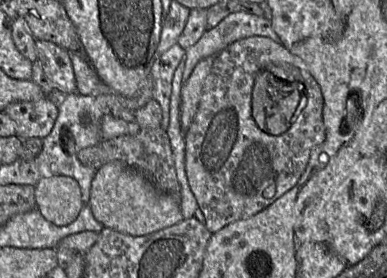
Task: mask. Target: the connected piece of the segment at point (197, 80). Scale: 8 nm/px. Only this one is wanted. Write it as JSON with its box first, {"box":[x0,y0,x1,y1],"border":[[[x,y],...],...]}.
{"box":[180,56,215,135],"border":[[[215,56],[199,61],[189,78],[182,84],[180,94],[180,121],[183,135],[187,132],[190,123],[197,111],[202,86],[212,67]]]}

